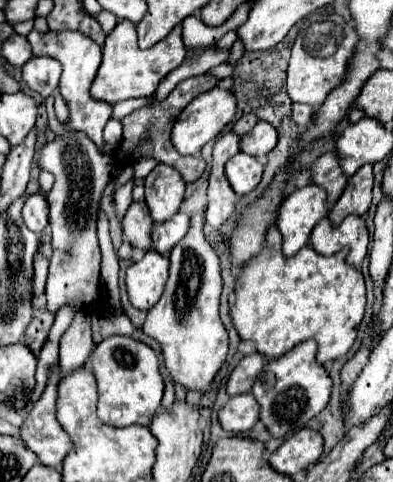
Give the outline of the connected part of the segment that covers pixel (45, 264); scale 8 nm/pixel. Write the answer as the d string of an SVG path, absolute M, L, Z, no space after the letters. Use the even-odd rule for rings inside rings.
M37 251L33 257L34 266L34 283L32 283L32 299L36 299L38 295L45 289L45 283L48 276L49 259L42 253Z

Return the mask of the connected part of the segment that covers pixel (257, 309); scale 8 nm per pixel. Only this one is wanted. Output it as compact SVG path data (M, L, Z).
M274 227L266 233L266 247L256 255L240 273L236 287L236 305L230 311L236 331L242 339L254 341L256 351L266 357L280 357L298 343L314 339L320 349L320 363L334 361L350 351L356 339L358 325L364 317L366 307L366 285L358 269L346 263L346 247L334 255L320 255L310 245L302 247L294 257L286 259L282 253L282 233Z

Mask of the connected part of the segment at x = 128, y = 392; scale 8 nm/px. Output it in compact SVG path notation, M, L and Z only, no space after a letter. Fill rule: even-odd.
M114 335L94 347L92 369L98 381L98 417L112 427L148 427L160 407L164 393L164 381L160 375L156 353L148 345L134 341L132 337Z

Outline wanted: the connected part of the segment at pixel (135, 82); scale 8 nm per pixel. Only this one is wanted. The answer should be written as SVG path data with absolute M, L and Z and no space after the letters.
M124 19L106 37L102 51L104 51L102 65L96 73L96 79L90 89L92 97L96 97L100 101L108 101L112 105L118 101L124 101L124 99L132 99L132 97L150 97L156 91L158 83L184 61L186 47L182 41L182 25L174 27L174 31L170 31L170 35L166 39L158 41L156 45L152 45L148 49L140 49L136 45L134 23Z

